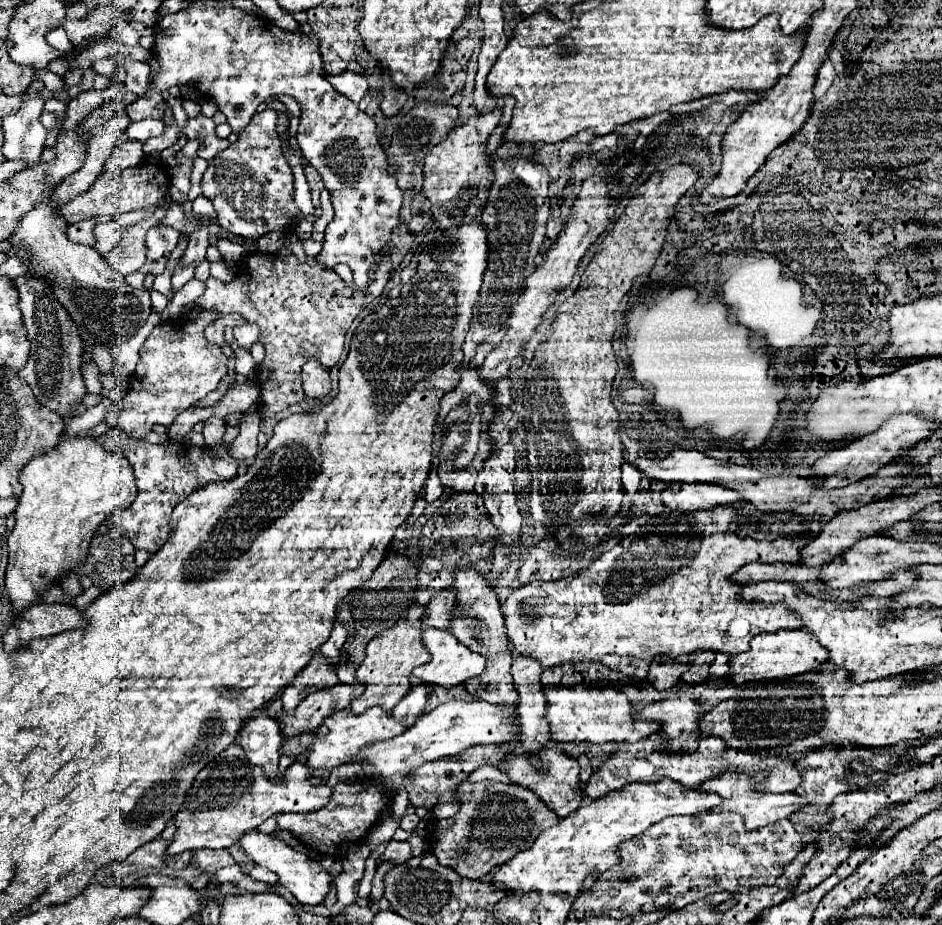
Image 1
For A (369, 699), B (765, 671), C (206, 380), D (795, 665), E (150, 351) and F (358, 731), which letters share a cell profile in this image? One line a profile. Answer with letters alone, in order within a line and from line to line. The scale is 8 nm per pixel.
A
B D
C E
F

